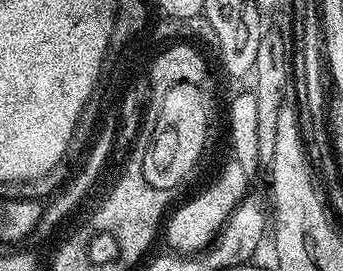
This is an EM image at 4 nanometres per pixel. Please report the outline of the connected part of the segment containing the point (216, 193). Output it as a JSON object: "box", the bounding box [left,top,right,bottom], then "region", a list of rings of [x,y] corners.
{"box":[163,158,251,254],"region":[[[236,158],[230,159],[230,164],[218,174],[217,181],[210,188],[205,188],[198,196],[191,197],[182,208],[174,207],[163,228],[163,236],[165,234],[173,247],[170,249],[177,254],[192,254],[208,246],[218,230],[227,222],[237,203],[247,195],[249,180],[251,176],[245,167]]]}

